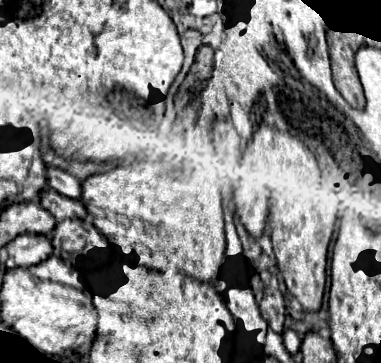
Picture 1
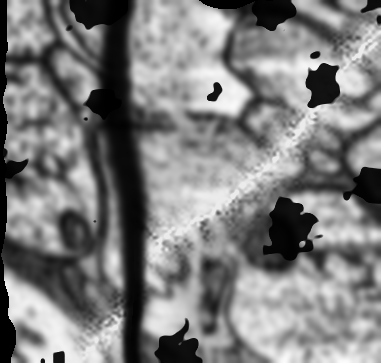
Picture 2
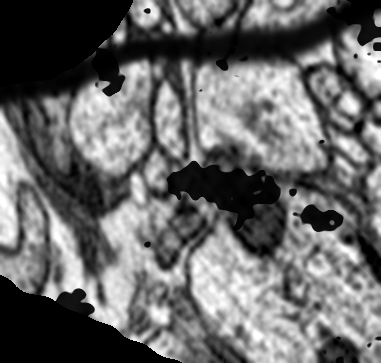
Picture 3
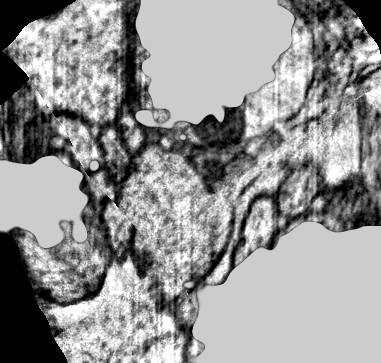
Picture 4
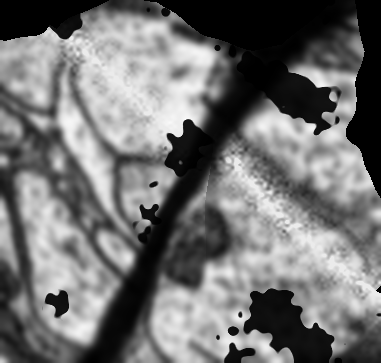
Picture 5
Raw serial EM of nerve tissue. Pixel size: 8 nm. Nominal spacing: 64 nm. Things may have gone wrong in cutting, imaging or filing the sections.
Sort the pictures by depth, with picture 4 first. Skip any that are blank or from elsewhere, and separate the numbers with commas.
4, 5, 2, 3, 1

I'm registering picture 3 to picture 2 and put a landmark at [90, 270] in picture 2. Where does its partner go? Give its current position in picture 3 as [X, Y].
[51, 113]

